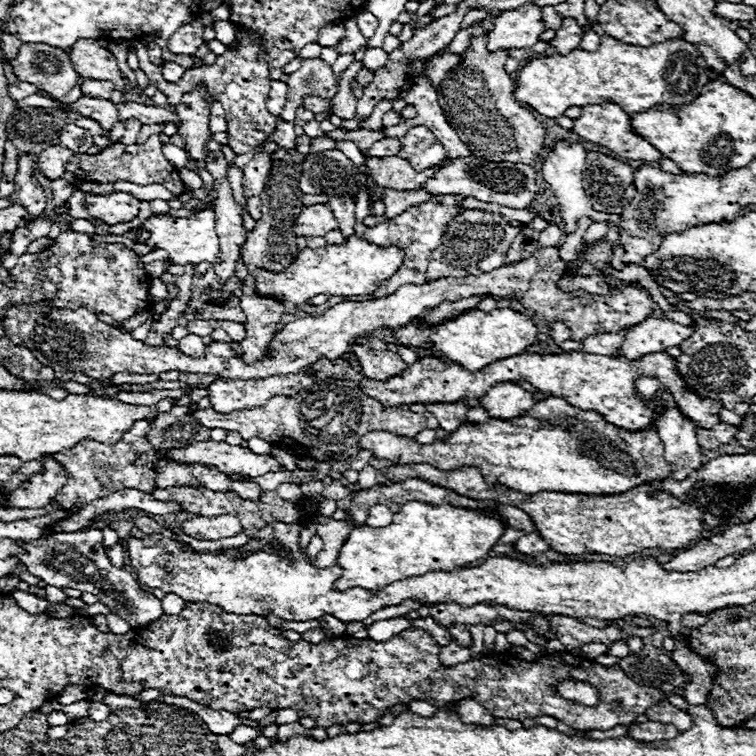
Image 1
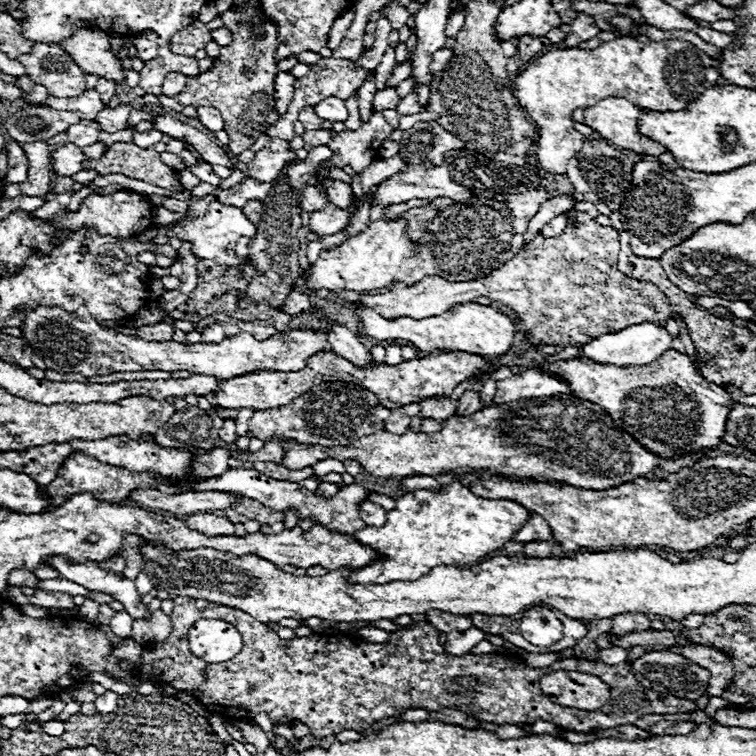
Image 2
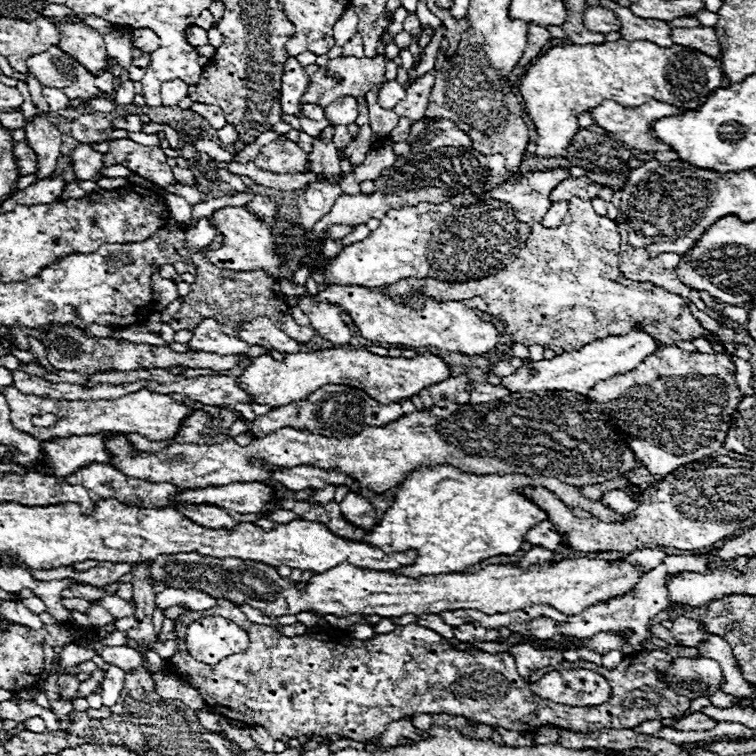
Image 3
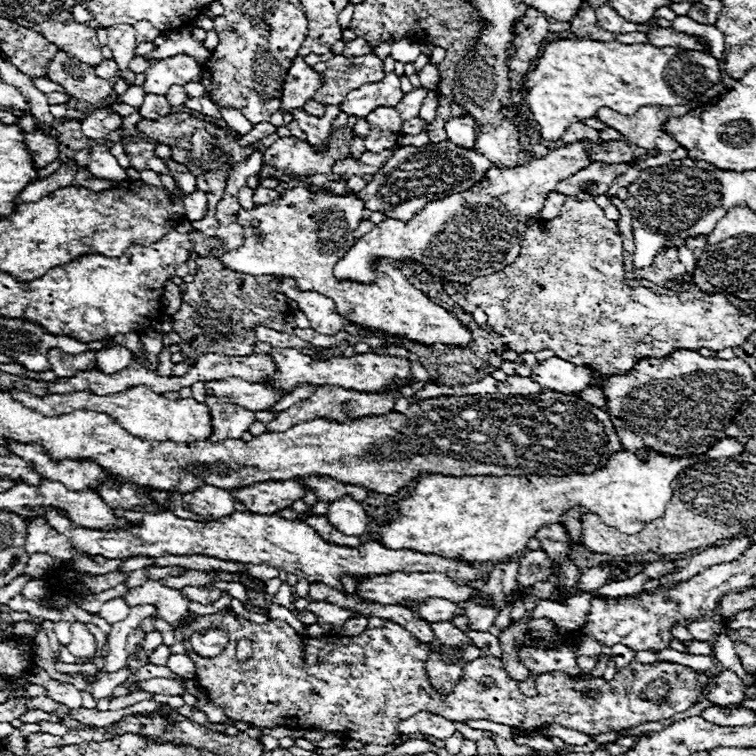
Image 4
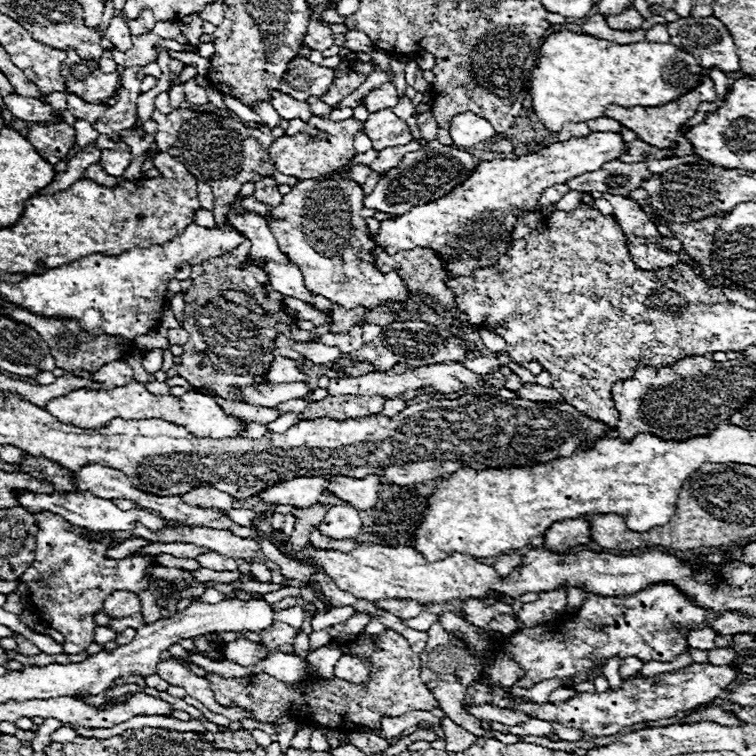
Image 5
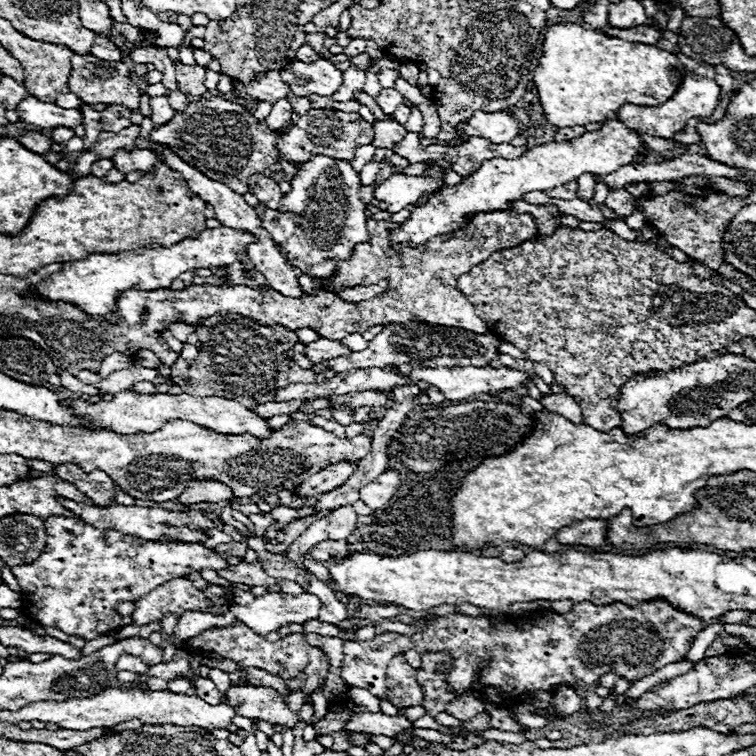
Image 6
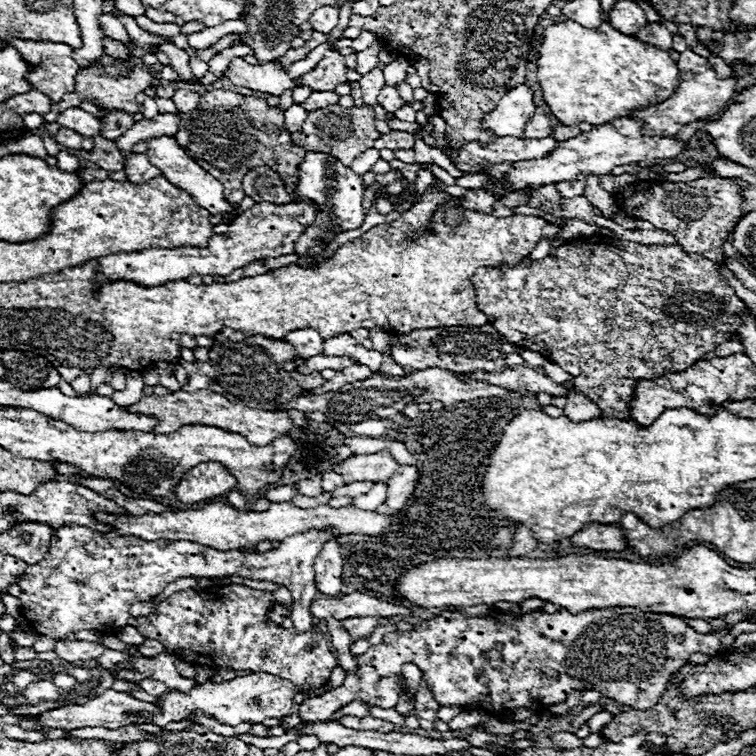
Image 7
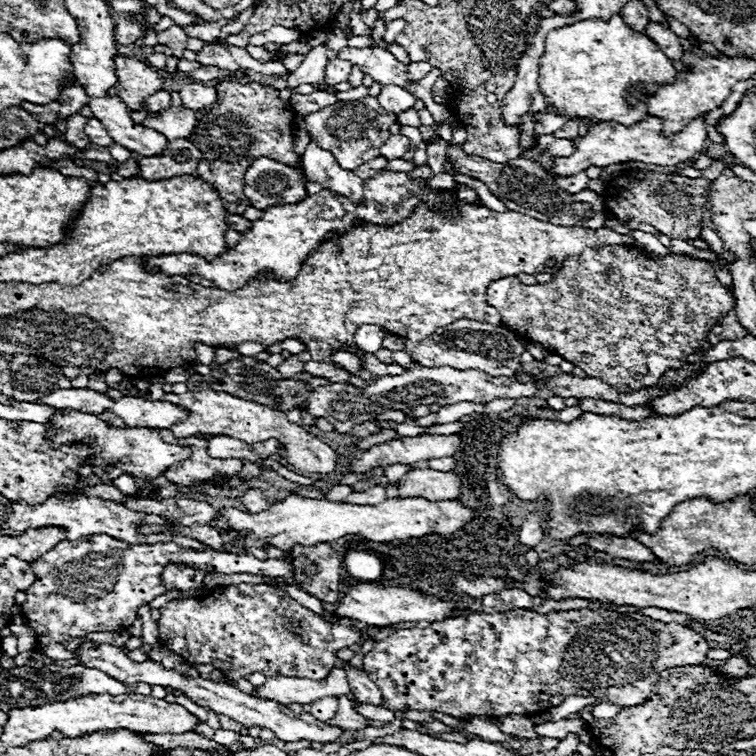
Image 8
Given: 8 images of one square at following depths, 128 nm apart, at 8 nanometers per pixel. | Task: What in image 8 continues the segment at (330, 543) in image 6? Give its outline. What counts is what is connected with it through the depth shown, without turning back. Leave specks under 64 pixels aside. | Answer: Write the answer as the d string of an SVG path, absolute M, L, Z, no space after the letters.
M328 544L314 546L294 546L292 552L292 568L296 586L306 594L326 602L336 604L340 598L340 568L342 560Z

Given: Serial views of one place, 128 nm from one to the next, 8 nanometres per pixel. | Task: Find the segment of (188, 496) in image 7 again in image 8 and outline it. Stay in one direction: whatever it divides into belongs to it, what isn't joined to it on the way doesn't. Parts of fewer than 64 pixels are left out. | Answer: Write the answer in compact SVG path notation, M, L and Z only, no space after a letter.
M162 428L158 430L158 434L162 436L164 442L168 444L182 444L186 448L192 450L190 458L172 464L166 468L164 476L174 482L174 484L182 484L182 486L190 486L192 482L202 482L202 480L210 480L214 474L238 474L242 470L242 460L234 460L234 458L212 458L208 454L208 442L200 436L188 436L188 438L176 438L170 430Z

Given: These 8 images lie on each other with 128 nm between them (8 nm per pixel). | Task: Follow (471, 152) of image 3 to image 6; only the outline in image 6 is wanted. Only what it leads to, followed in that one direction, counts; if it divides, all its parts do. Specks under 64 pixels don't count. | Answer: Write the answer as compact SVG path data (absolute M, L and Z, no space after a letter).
M434 160L434 166L426 170L424 176L406 176L406 174L394 174L384 184L380 184L374 192L374 196L388 204L388 212L400 212L406 204L412 204L422 194L432 192L434 188L442 186L442 174L440 168L450 168L442 160Z

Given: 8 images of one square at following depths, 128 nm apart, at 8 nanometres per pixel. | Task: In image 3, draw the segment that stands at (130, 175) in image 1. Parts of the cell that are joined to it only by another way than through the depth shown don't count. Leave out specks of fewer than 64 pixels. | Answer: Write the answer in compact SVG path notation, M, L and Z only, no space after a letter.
M128 138L110 140L110 152L104 154L104 164L122 164L134 174L154 182L160 188L176 184L170 166L166 164L166 154L158 146L142 146Z

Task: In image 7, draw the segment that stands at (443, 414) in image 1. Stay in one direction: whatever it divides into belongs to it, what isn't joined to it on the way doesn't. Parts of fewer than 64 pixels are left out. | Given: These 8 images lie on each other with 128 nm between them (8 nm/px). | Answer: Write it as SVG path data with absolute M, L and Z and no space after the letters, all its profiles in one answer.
M572 392L568 398L566 398L566 408L564 408L564 414L578 422L578 420L590 420L590 418L598 418L600 416L600 408L598 404L594 404L590 398L586 398L584 394L576 394Z

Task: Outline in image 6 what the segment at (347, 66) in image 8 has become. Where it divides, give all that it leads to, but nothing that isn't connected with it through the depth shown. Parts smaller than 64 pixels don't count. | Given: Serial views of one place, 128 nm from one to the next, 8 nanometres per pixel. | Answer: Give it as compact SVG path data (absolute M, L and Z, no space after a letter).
M324 58L310 64L294 60L288 68L282 70L282 78L294 96L332 96L342 84L342 70Z

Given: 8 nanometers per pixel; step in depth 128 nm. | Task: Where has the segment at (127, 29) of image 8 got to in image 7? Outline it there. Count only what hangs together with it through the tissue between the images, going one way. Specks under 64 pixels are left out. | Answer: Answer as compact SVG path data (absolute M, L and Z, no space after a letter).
M106 38L106 40L104 40L104 52L106 52L108 56L114 56L114 58L122 58L122 60L128 58L128 48L126 48L122 42L112 40L112 38Z

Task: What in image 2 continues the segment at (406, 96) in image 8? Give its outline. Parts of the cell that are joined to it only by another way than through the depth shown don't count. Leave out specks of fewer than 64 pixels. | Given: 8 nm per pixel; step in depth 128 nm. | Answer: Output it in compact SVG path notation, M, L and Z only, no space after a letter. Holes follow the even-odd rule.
M386 88L377 91L373 100L373 109L383 111L385 109L396 109L400 96L396 94L396 88ZM334 96L322 100L322 104L316 104L314 106L316 114L322 118L322 120L330 120L330 122L344 122L348 118L348 110L346 110L346 102L344 100L338 100Z

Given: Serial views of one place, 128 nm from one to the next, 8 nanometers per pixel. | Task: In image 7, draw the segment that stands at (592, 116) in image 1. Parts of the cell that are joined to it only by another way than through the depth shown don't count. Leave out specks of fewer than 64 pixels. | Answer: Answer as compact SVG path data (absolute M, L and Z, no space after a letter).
M684 50L678 62L680 68L680 84L674 92L674 96L670 96L668 100L660 102L660 104L650 104L644 110L638 110L634 116L640 118L644 122L646 132L650 132L652 136L676 136L678 130L690 122L694 122L696 118L708 118L718 114L736 94L736 74L732 74L730 78L718 78L714 68L710 66L708 58L694 54L692 50Z

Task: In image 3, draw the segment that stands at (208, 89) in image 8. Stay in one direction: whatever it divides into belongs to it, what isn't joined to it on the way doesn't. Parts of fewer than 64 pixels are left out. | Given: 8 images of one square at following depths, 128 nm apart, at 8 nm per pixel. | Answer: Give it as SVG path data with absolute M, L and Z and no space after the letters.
M170 80L162 84L162 104L164 106L176 106L184 96L188 96L188 86L182 84L182 80Z

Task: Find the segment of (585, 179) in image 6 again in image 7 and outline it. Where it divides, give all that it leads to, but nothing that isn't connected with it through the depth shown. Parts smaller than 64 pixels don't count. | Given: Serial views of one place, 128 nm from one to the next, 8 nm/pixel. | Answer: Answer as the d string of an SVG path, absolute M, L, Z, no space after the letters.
M594 174L586 176L586 192L584 192L584 196L586 196L596 208L600 208L602 216L606 216L606 218L614 218L614 214L618 212L614 200L610 198L610 192L606 192L606 190L600 186L600 176L594 176Z

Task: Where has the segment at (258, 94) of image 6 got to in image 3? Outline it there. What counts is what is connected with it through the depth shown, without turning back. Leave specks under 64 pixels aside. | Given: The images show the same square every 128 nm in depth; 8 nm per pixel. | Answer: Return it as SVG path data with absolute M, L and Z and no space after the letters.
M320 136L314 138L312 152L308 154L308 160L310 160L310 168L314 174L328 174L328 176L340 174L340 162L338 162L336 146L332 142L320 138Z

